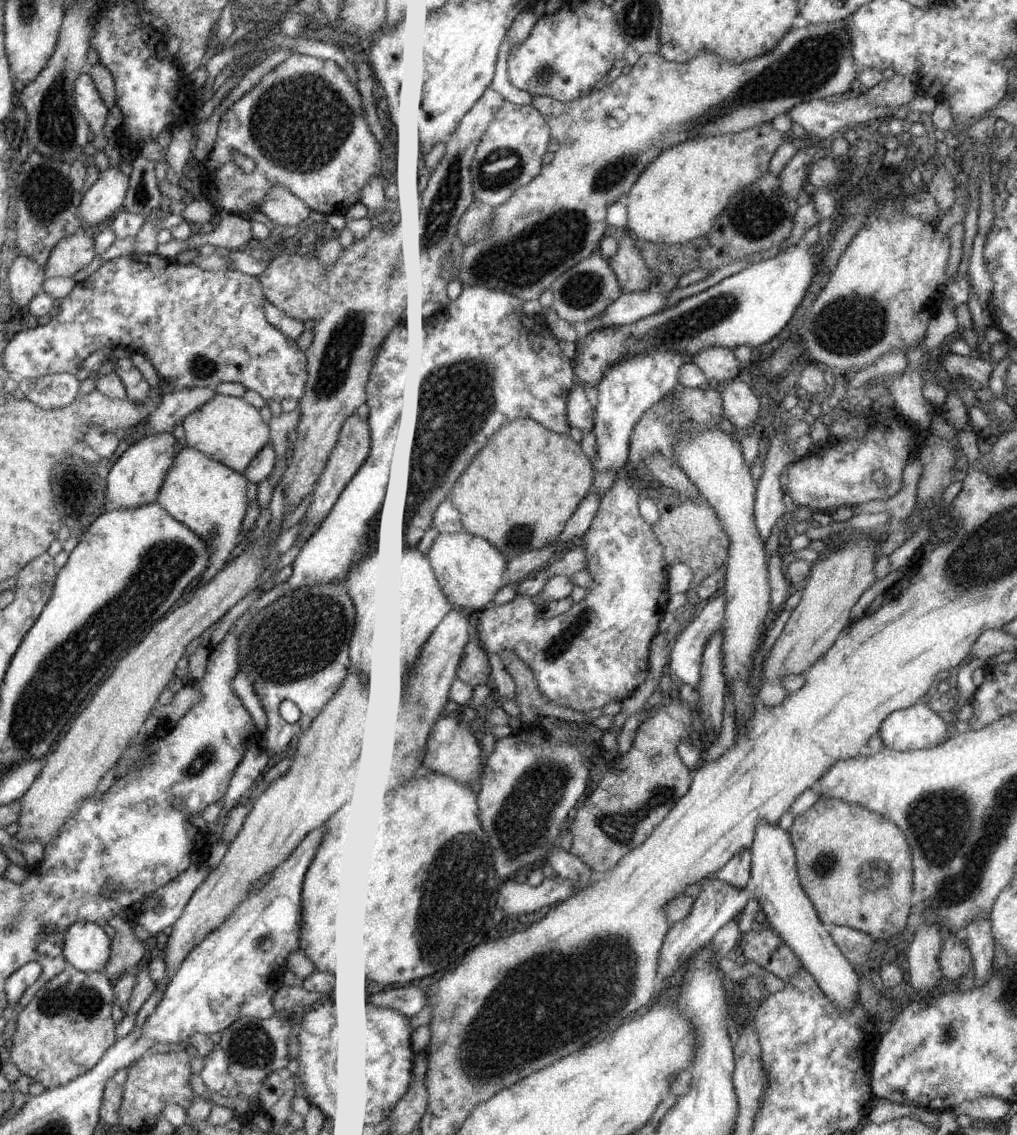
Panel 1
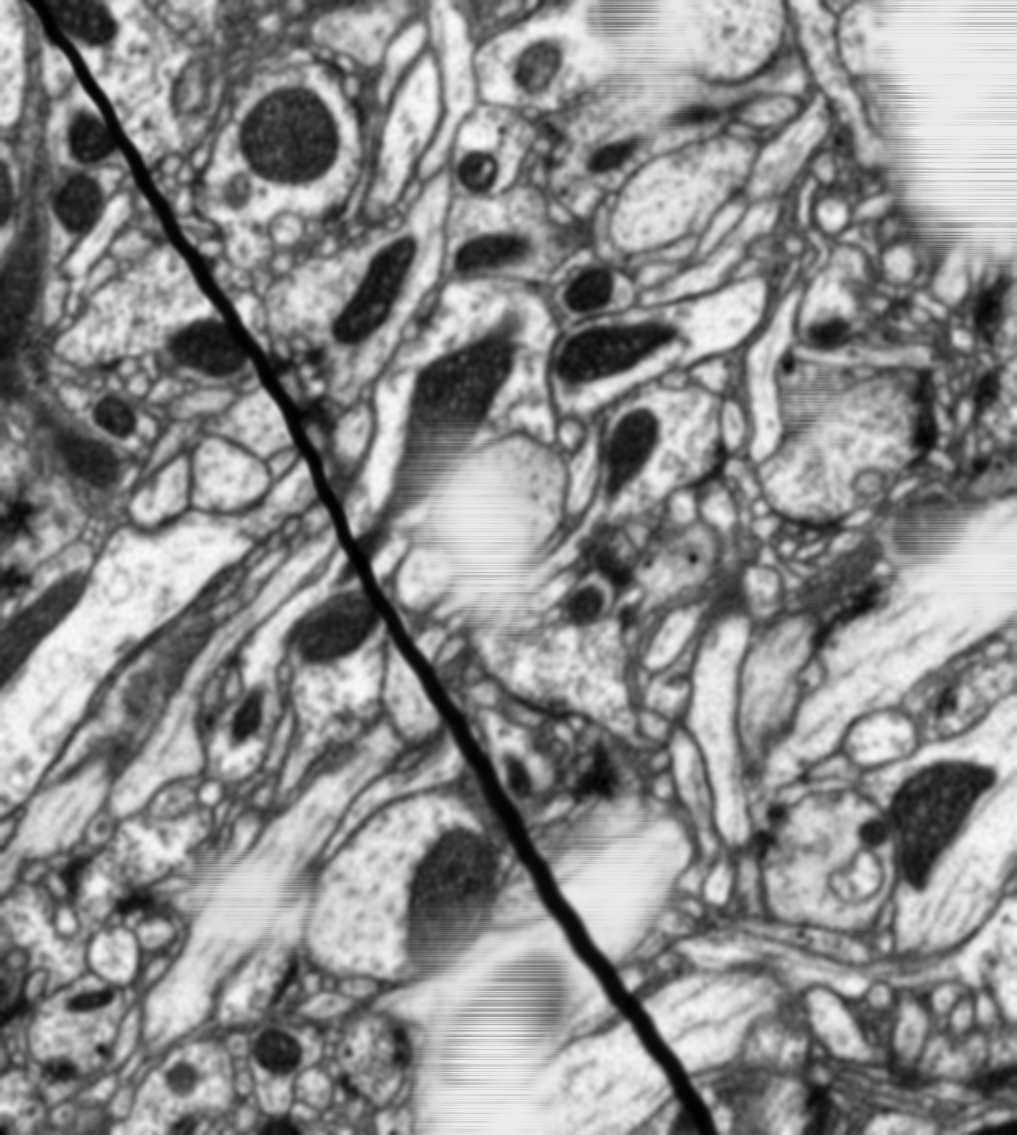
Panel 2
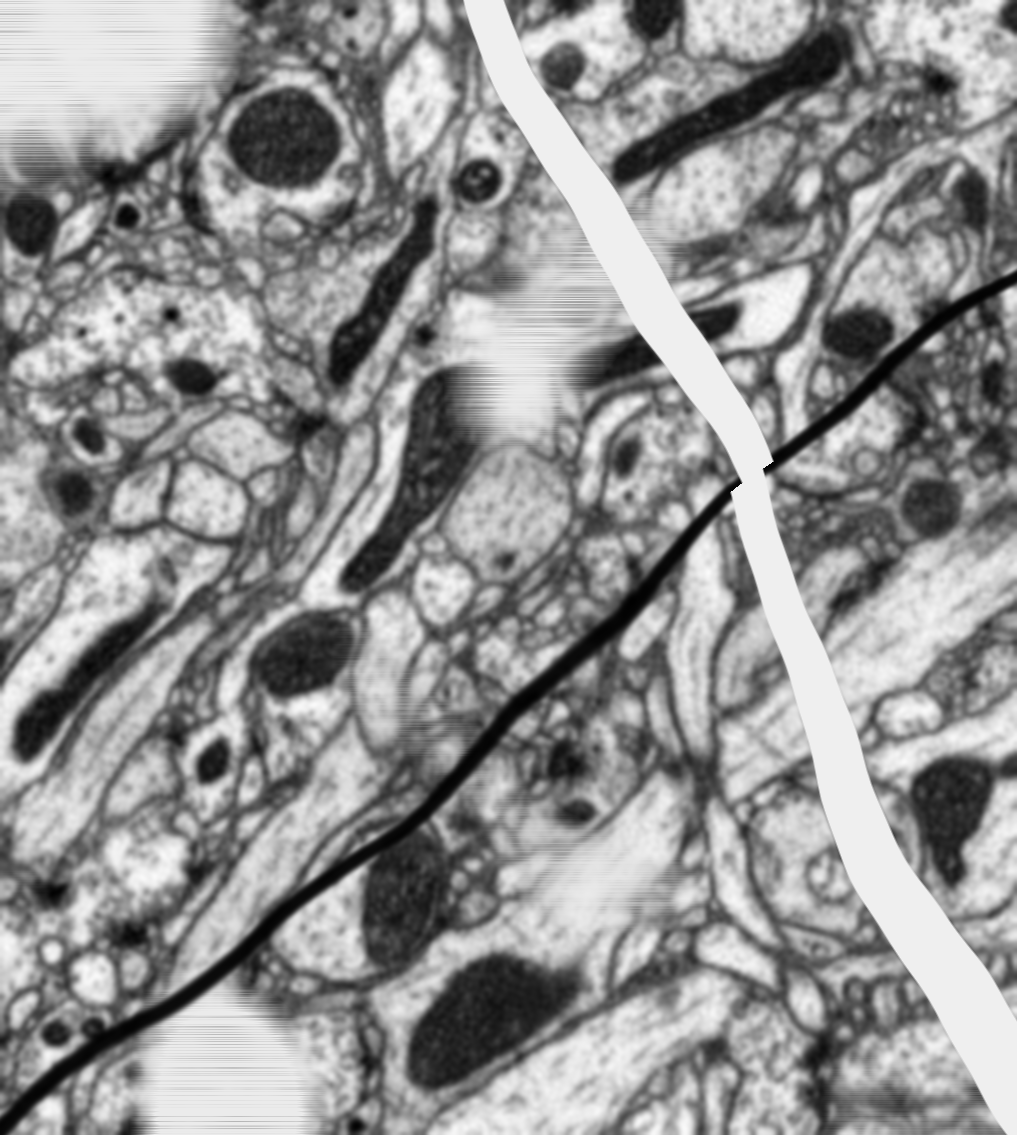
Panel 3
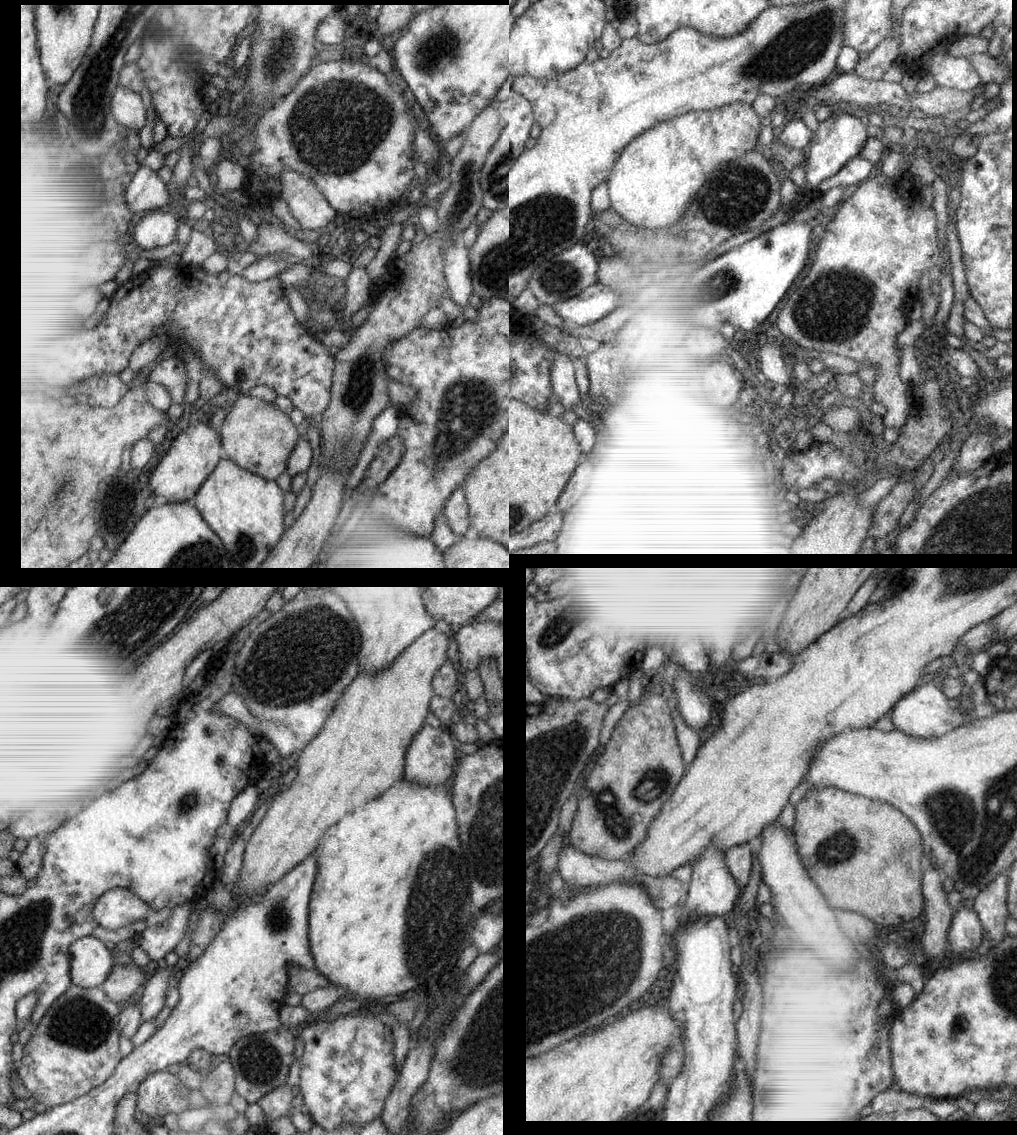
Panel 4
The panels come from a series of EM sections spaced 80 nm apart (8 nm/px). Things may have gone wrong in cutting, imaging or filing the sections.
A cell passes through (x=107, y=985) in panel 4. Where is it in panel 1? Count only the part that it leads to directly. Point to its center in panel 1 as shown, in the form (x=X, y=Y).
(x=128, y=950)

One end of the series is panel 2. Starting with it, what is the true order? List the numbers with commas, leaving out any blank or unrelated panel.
2, 3, 1, 4

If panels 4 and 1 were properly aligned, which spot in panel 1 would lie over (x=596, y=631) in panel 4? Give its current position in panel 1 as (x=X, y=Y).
(x=597, y=647)

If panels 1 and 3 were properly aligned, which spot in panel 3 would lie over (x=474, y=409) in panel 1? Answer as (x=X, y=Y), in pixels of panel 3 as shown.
(x=465, y=427)

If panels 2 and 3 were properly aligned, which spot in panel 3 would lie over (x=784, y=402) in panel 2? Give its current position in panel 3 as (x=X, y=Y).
(x=815, y=408)

